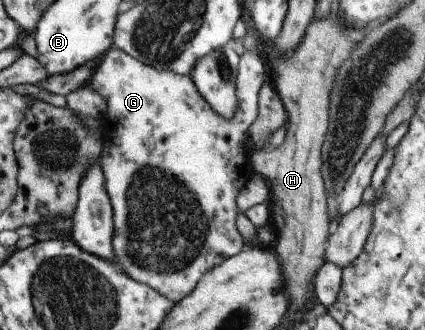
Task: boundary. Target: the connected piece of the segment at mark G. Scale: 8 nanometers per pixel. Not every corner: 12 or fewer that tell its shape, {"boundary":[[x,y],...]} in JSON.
{"boundary":[[116,47],[99,161],[114,261],[173,304],[244,246],[236,196],[269,75],[230,119]]}

